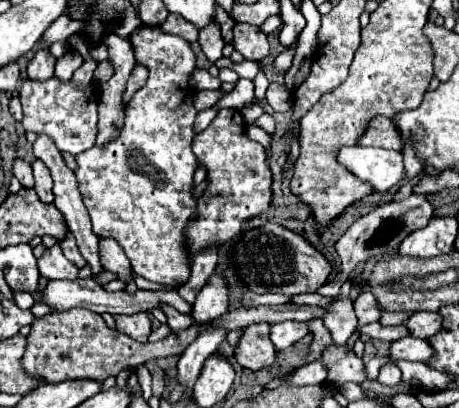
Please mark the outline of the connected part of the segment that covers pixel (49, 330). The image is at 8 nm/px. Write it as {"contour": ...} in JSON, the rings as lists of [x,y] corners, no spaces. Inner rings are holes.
{"contour":[[[70,309],[62,313],[48,313],[40,319],[34,319],[30,335],[26,337],[26,351],[22,357],[22,369],[42,383],[62,383],[66,379],[94,379],[104,381],[110,375],[118,375],[124,367],[136,367],[146,363],[148,359],[182,355],[184,349],[200,335],[204,325],[192,323],[190,329],[172,331],[168,339],[156,343],[138,343],[118,329],[110,329],[102,315],[86,311],[86,309]],[[74,315],[78,315],[78,323],[74,323]]]}

